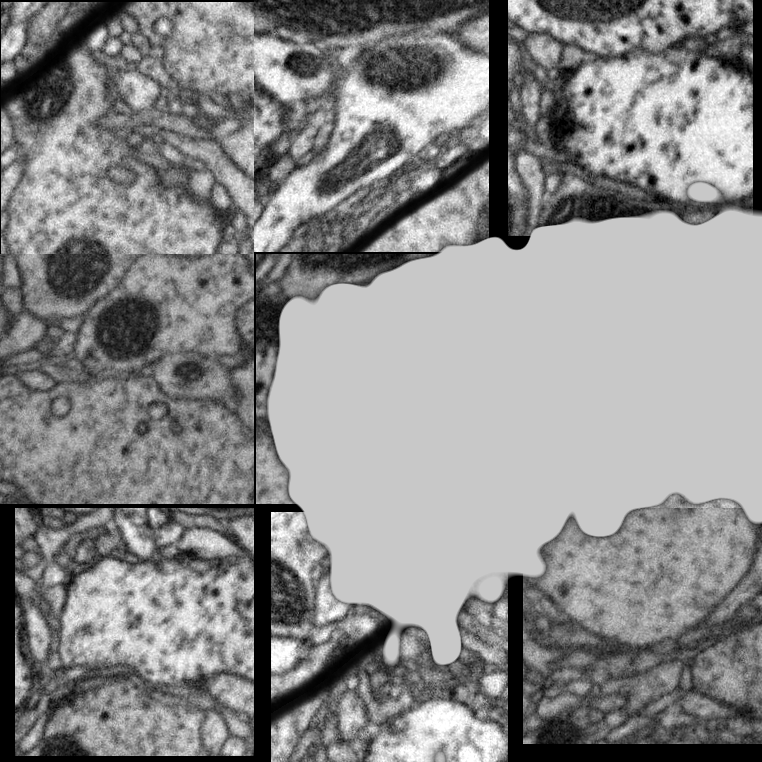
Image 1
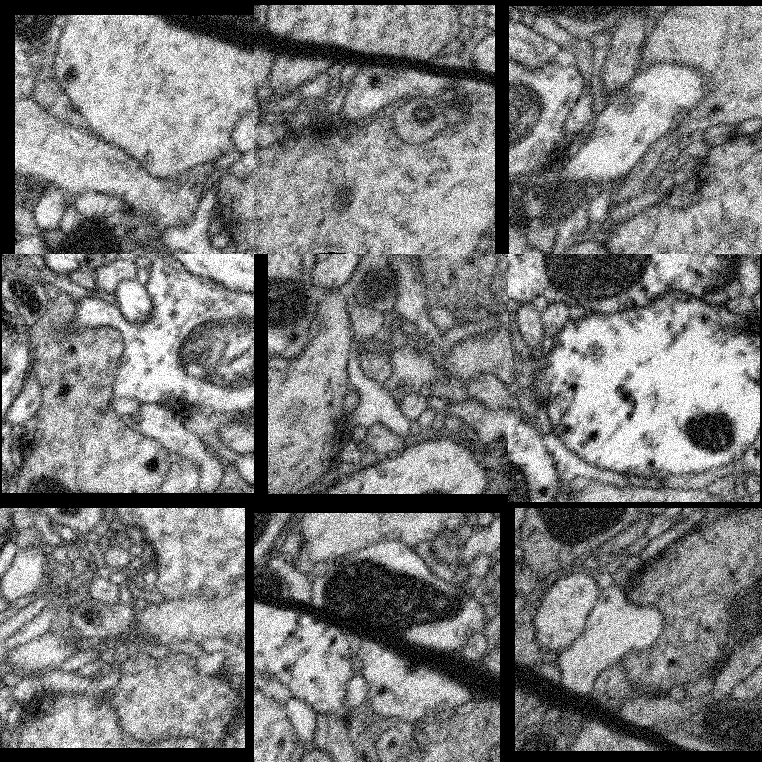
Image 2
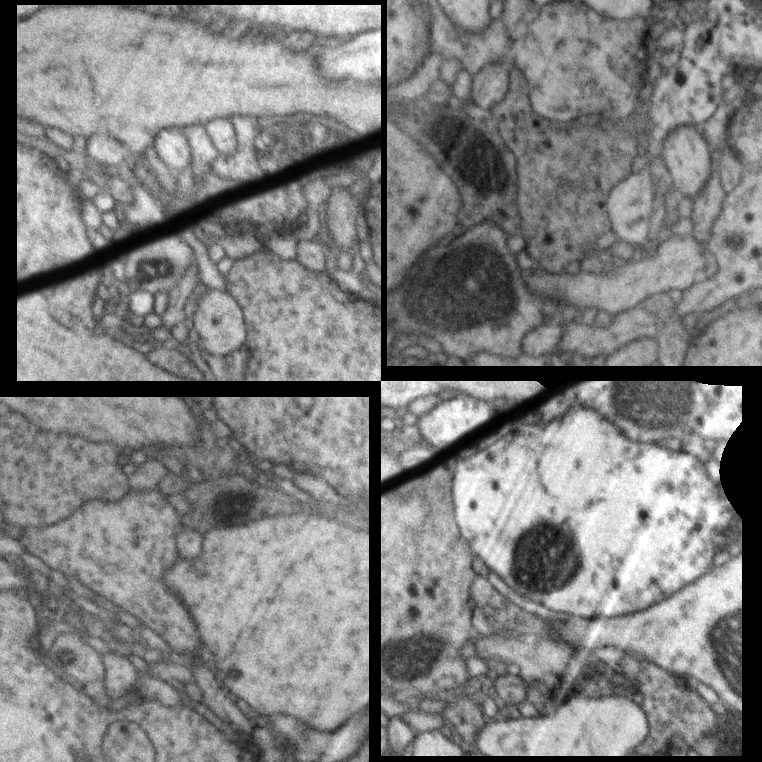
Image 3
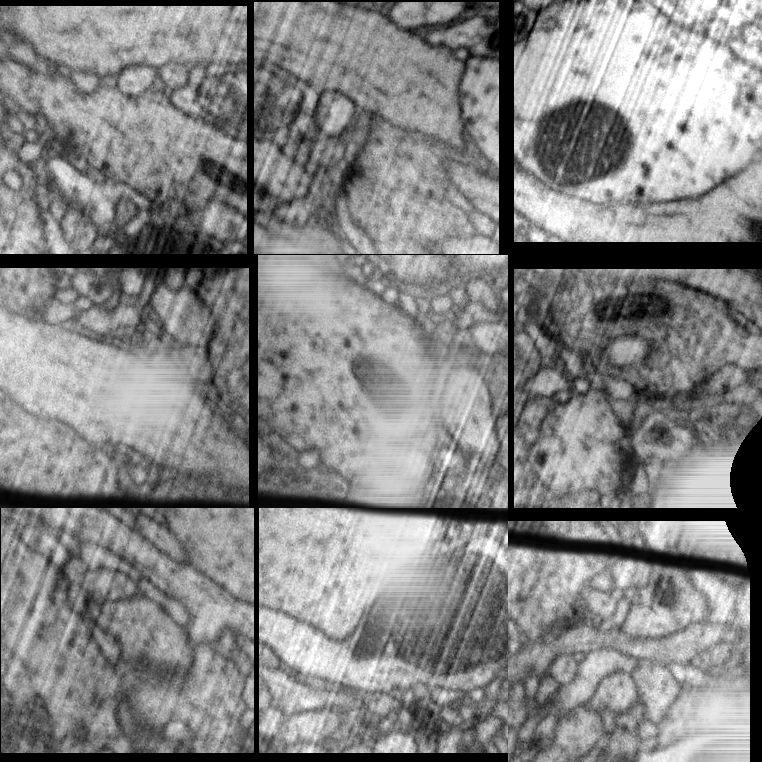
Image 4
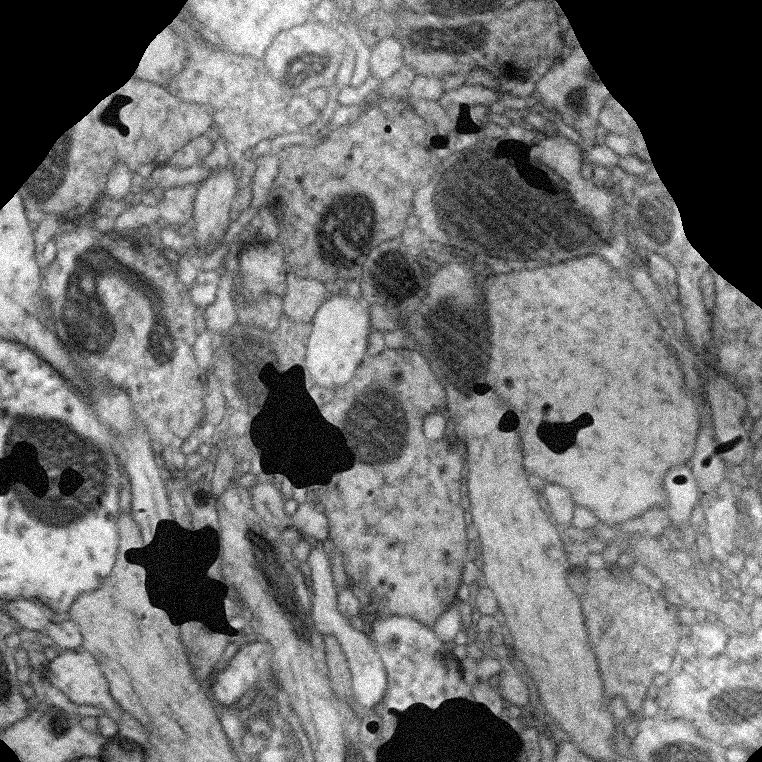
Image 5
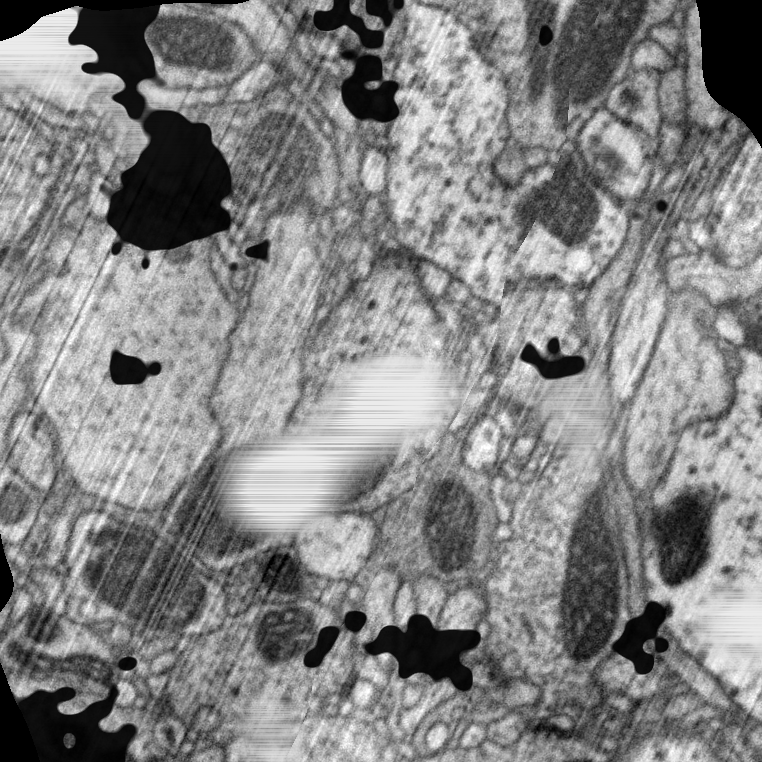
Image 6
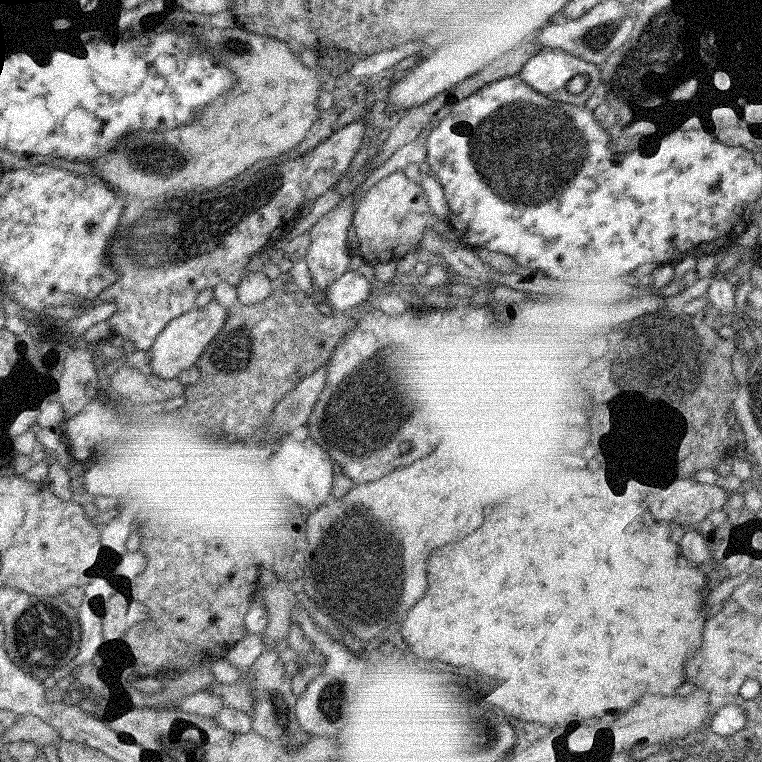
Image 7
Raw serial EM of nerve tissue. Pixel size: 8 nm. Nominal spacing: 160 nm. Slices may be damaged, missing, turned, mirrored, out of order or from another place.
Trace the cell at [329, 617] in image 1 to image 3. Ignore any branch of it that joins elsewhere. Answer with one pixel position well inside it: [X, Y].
[687, 156]

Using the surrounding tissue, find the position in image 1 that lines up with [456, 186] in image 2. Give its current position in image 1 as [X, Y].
[204, 441]

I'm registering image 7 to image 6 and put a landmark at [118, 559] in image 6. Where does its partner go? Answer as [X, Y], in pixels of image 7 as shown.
[348, 659]

